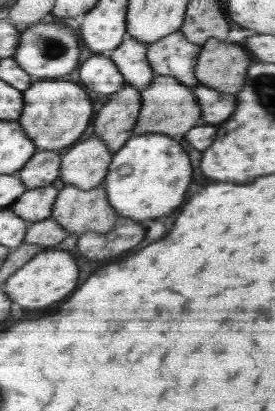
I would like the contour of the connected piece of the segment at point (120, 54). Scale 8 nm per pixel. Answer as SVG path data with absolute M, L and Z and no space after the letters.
M126 37L123 43L114 48L110 56L110 59L123 75L124 82L141 91L146 89L155 77L146 57L148 45Z

